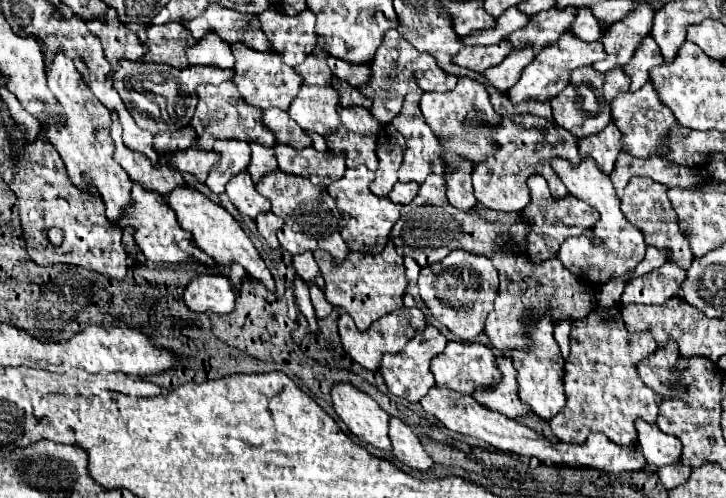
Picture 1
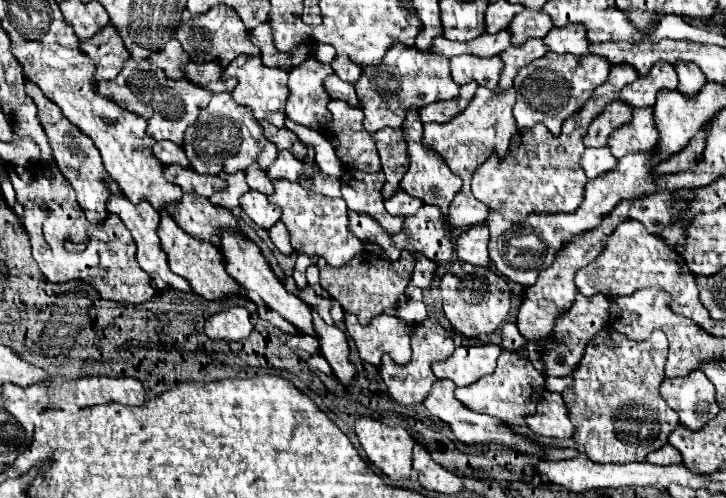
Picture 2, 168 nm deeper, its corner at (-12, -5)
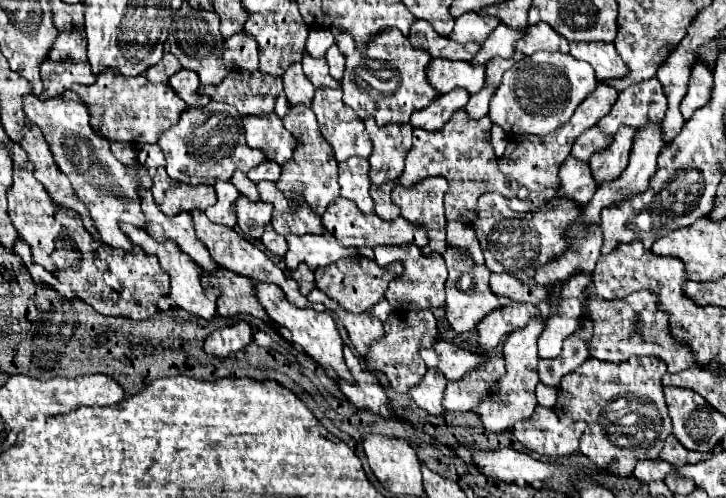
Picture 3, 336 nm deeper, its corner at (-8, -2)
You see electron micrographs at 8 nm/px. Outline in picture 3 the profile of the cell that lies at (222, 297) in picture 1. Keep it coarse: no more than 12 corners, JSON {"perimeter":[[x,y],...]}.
{"perimeter":[[246,322],[212,332],[206,354],[228,358],[252,342]]}

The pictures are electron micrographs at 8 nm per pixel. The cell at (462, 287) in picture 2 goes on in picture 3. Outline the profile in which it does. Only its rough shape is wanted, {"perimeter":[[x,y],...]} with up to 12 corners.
{"perimeter":[[456,246],[448,266],[446,322],[470,332],[494,308],[490,272]]}

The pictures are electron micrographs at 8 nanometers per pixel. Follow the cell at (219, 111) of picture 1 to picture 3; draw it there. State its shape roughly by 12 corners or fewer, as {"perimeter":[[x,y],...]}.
{"perimeter":[[228,104],[180,114],[158,136],[166,172],[214,186],[248,172],[264,154],[248,148]]}

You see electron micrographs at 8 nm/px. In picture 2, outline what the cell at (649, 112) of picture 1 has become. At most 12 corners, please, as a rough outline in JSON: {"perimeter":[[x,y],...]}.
{"perimeter":[[654,107],[636,109],[608,139],[612,155],[652,149]]}

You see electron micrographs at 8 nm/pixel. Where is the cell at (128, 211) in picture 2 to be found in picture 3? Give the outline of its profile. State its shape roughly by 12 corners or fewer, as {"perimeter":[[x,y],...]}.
{"perimeter":[[142,228],[124,234],[154,254],[170,274],[170,298],[182,310],[212,320],[220,290],[202,286],[196,266],[172,240]]}

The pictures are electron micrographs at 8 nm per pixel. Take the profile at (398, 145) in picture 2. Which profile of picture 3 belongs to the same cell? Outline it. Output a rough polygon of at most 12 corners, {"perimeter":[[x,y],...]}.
{"perimeter":[[364,120],[374,144],[372,184],[398,180],[412,146],[410,124]]}

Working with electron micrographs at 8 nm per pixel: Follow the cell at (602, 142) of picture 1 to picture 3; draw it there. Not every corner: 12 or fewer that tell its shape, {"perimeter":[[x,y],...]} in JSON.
{"perimeter":[[588,164],[560,166],[560,198],[582,208],[596,190]]}

